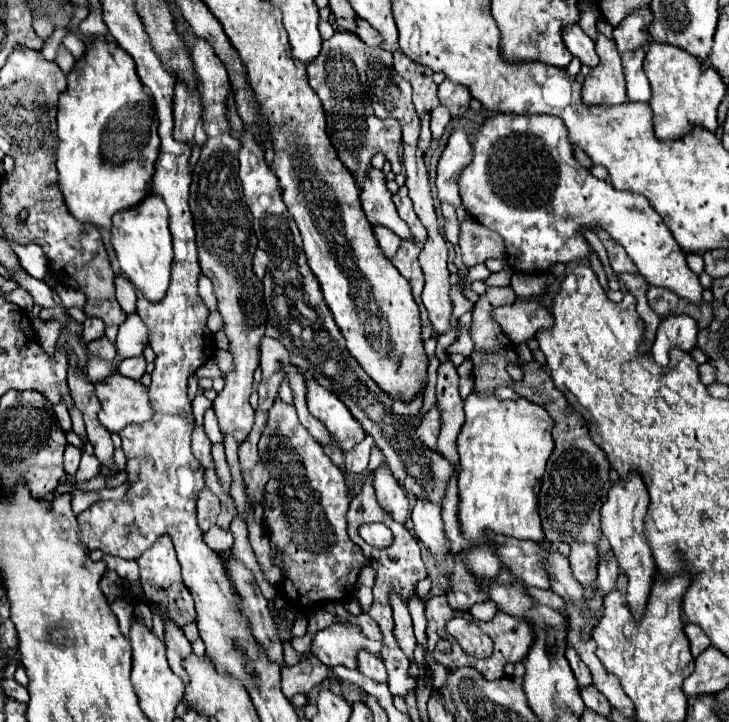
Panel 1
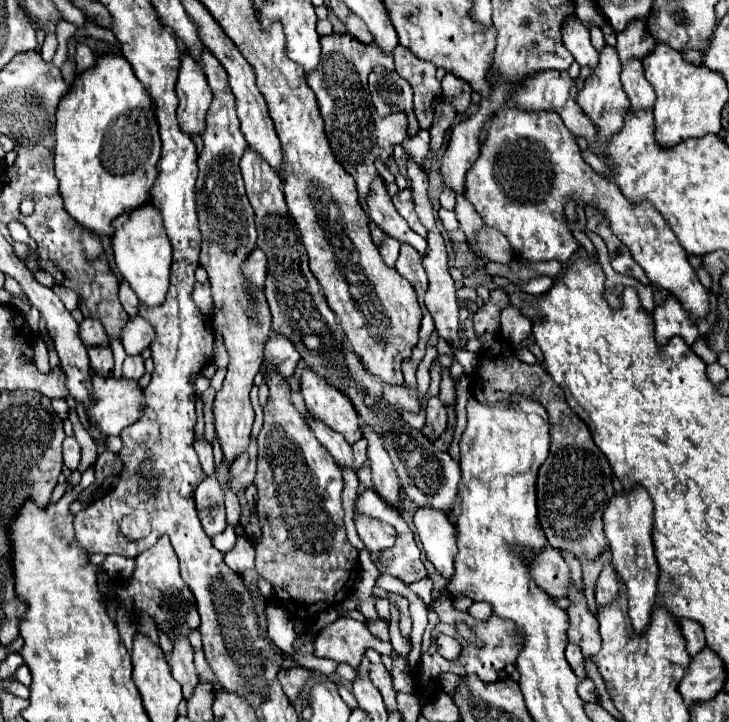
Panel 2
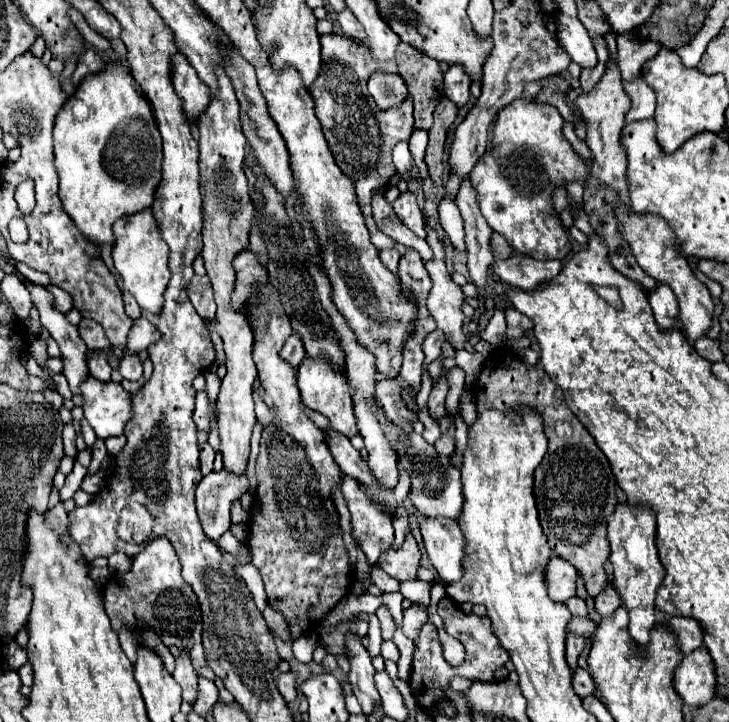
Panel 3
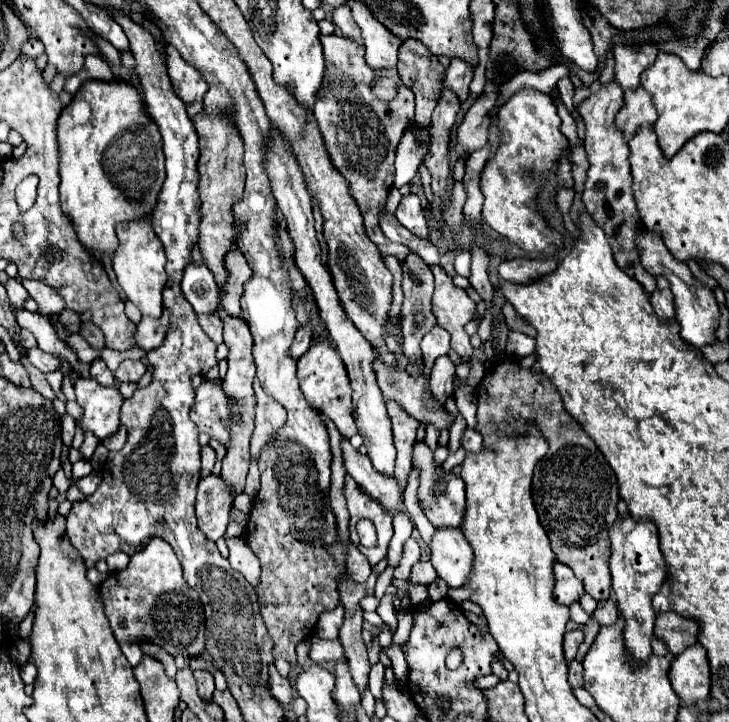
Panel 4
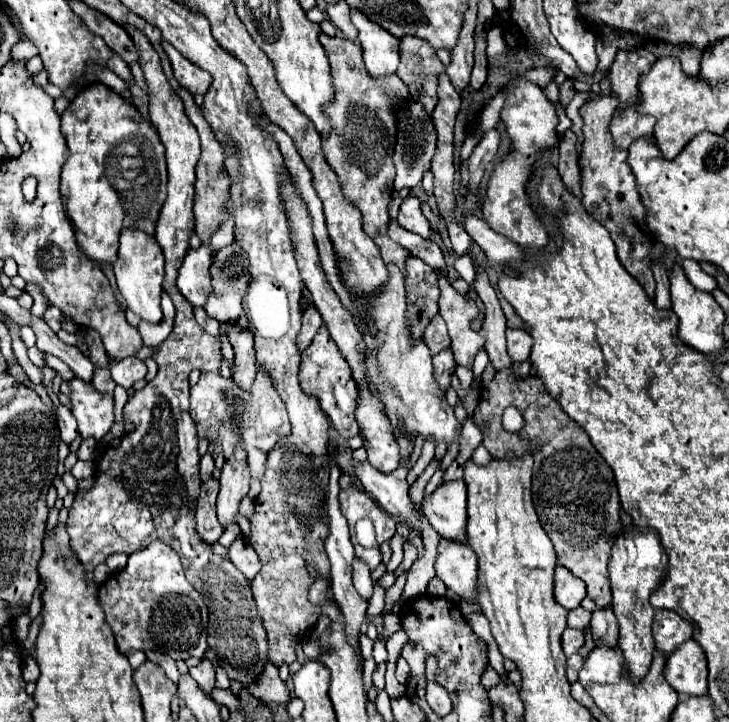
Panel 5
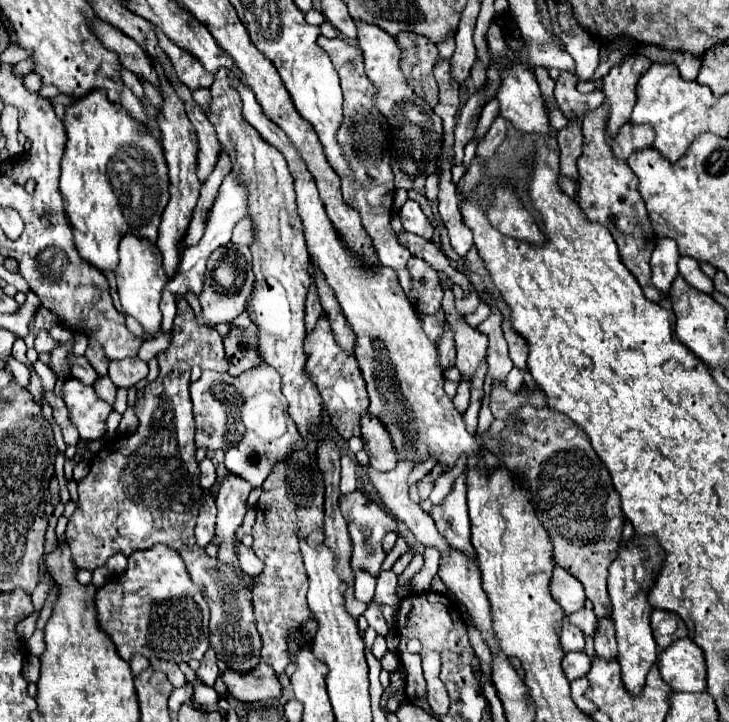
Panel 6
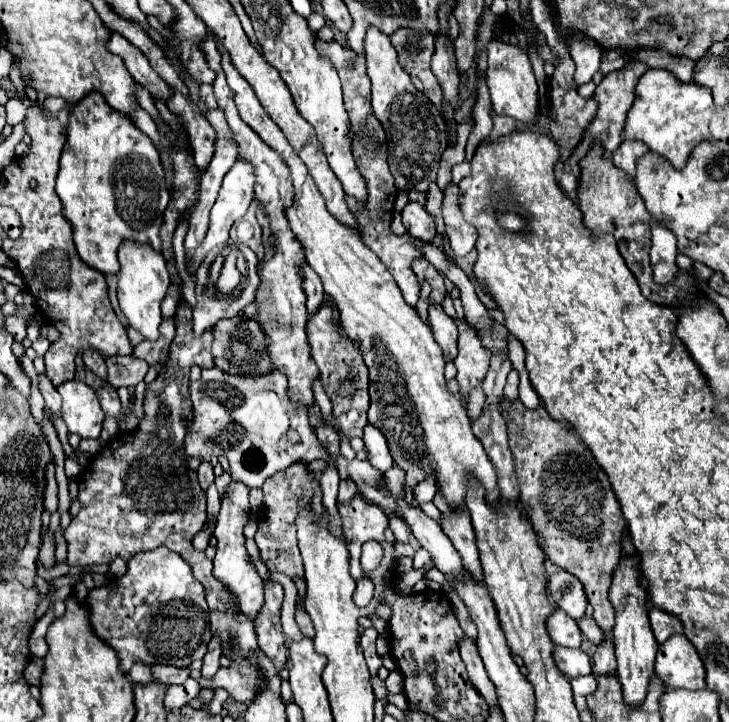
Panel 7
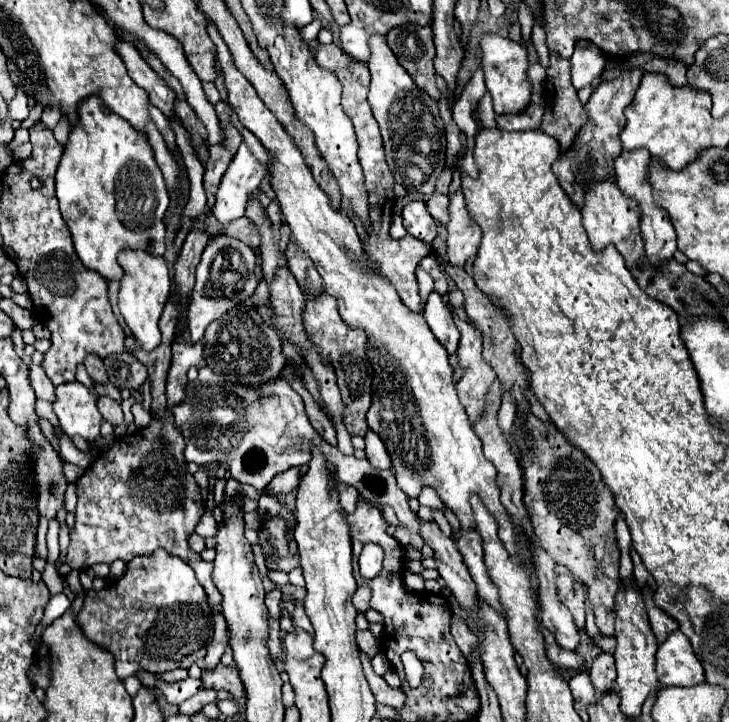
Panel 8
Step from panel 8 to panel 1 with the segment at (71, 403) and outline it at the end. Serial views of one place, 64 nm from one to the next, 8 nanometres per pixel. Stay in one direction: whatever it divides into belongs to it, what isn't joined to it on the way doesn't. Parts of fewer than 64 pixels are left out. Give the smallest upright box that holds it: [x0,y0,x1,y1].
[96,374,154,432]

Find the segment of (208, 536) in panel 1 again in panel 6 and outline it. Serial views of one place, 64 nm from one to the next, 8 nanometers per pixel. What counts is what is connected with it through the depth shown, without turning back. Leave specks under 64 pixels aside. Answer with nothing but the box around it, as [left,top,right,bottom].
[236,542,264,578]

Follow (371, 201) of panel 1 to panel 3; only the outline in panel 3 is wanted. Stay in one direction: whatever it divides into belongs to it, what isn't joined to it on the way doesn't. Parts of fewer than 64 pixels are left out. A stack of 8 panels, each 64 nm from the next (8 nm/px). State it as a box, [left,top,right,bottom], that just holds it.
[372,192,432,260]

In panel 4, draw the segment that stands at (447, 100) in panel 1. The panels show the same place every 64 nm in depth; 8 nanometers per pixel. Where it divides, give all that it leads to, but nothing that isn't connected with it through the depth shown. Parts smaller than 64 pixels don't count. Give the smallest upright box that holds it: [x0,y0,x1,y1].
[444,58,474,102]

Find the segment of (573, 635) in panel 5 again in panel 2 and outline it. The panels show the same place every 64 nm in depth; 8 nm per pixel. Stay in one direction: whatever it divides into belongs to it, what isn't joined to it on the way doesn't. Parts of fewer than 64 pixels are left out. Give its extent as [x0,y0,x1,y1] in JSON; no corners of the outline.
[566,644,586,680]

